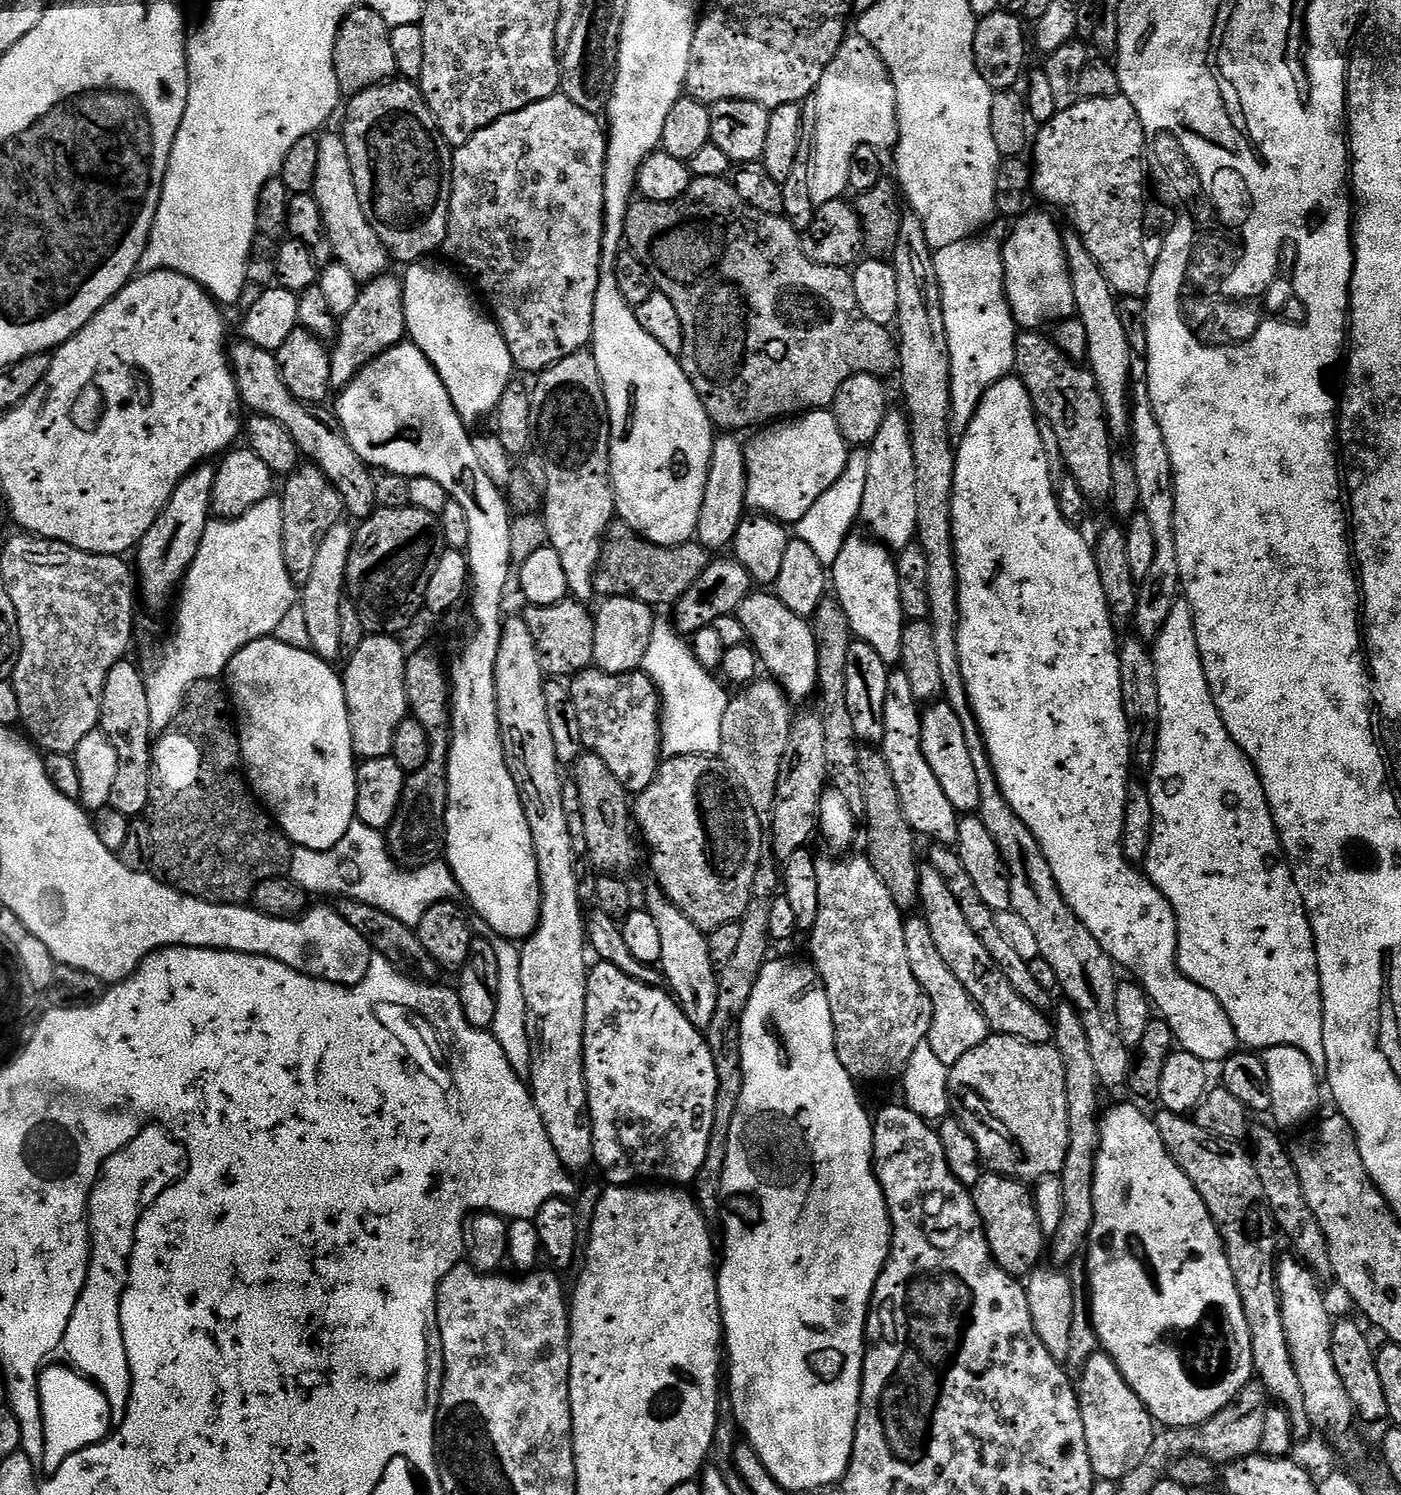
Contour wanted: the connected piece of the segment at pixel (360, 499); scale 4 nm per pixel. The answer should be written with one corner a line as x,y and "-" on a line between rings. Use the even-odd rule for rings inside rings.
241,342
233,348
231,345
230,363
232,378
236,382
236,391
240,393
243,407
248,407
249,413
269,416
274,418
274,422
282,422
290,438
294,438
294,442
300,447
301,453
307,459
309,456
312,459
309,461
321,468
334,490
338,490
345,513
349,517
352,515
351,519
356,522
367,520
378,507
374,498
374,472
362,458
358,458
354,446
350,446
335,411
328,406
307,404
294,398
294,394
286,390
286,382
282,382
275,351

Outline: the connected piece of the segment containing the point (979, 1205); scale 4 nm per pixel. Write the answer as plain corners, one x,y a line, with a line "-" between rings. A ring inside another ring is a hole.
996,1172
981,1175
978,1183
970,1189
972,1201
992,1256
996,1265
1006,1274
1017,1278
1027,1278
1041,1263
1040,1255
1046,1252
1046,1237
1038,1222
1036,1202
1027,1183
1012,1179
1011,1176
999,1176

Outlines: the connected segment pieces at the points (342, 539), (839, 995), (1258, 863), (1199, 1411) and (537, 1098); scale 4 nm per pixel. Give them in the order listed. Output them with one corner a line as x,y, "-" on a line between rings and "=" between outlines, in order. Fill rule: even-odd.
336,523
326,534
326,538
322,538
322,546
318,546
318,555
314,561
314,571
310,574
310,582
302,586
302,605
306,612
311,651
329,662
336,662
336,659
341,659
342,656
342,606
346,602
348,559
354,539
353,525
344,523
=
863,854
848,856
845,860
823,860
817,859
816,869
818,870
818,918
810,931
812,937
812,957
811,963
816,972
820,975
820,980
824,983
826,998
830,1002
830,1014
834,1022
834,1038
836,1039
836,1053
842,1062
842,1066
857,1082
863,1080
884,1080
887,1076
903,1073
904,1067
910,1062
910,1054
918,1050
918,1046
925,1043
932,1021
932,1003
930,998
922,990
918,978
914,978
914,970
910,970
910,957
906,955
906,934
904,933
905,917
894,906
894,898
890,898
886,886
878,882
878,874
870,866
868,857
=
1177,598
1174,602
1174,608
1170,610
1170,616
1166,618
1166,624
1162,626
1162,630
1156,636
1151,650
1158,674
1160,733
1156,743
1156,760
1150,769
1152,777
1146,780
1150,802
1154,806
1152,841
1146,861
1146,875
1152,885
1168,899
1176,915
1176,965
1186,978
1190,978
1190,982
1210,990
1210,994
1214,994
1214,998
1218,998
1222,1010
1226,1010
1226,1014
1230,1018
1236,1031
1237,1041
1241,1045
1252,1050
1263,1050
1274,1046
1294,1046
1298,1050
1302,1050
1302,1054
1306,1054
1306,1058
1310,1058
1310,1066
1314,1066
1317,1076
1327,1077
1326,1048
1322,1042
1324,1003
1320,997
1320,975
1318,974
1316,943
1312,937
1312,924
1308,920
1308,911
1304,908
1302,894
1298,894
1298,886
1292,877
1292,867
1288,865
1284,849
1280,847
1280,835
1276,833
1276,824
1272,820
1272,811
1268,808
1264,787
1256,773
1256,765
1234,742
1234,738
1230,738
1230,734
1218,714
1218,706
1210,694
1210,686
1206,682
1206,670
1202,666
1202,658
1198,650
1194,614
1187,600
=
1116,1104
1112,1109
1103,1113
1100,1122
1100,1149
1096,1151
1096,1169
1094,1170
1094,1222
1090,1226
1088,1243
1086,1245
1086,1288
1092,1291
1090,1295
1090,1315
1092,1318
1092,1329
1096,1332
1096,1339
1099,1347
1112,1357
1117,1370
1126,1378
1126,1382
1138,1394
1138,1398
1151,1414
1157,1425
1169,1428
1189,1428
1195,1424
1205,1424
1212,1420
1214,1414
1218,1414
1231,1400
1236,1399
1236,1395
1253,1383
1254,1380
1254,1354
1252,1353
1252,1339
1250,1338
1250,1322
1246,1322
1246,1314
1242,1310
1242,1298
1238,1298
1238,1286
1234,1286
1234,1270
1230,1270
1230,1262
1226,1258
1224,1244
1220,1240
1220,1232
1216,1228
1216,1223
1212,1221
1212,1215
1208,1212
1206,1202
1198,1194
1198,1190
1186,1178
1186,1174
1174,1162
1174,1158
1166,1150
1162,1138
1158,1134
1158,1126
1151,1115
1147,1116
1140,1108
1135,1108
1132,1104
-
1208,1304
1216,1304
1216,1308
1224,1311
1224,1316
1228,1316
1228,1340
1232,1340
1232,1372
1228,1372
1228,1380
1224,1384
1219,1384
1216,1388
1192,1388
1188,1380
1184,1380
1184,1375
1180,1373
1180,1364
1176,1364
1176,1356
1172,1352
1164,1352
1160,1344
1156,1344
1156,1339
1160,1337
1160,1332
1167,1328
1184,1328
1184,1324
1192,1324
=
509,615
504,621
504,627
500,630
500,645
498,646
498,658
496,659
498,722
500,723
500,737
504,743
504,757
508,763
510,774
514,778
514,782
520,791
520,801
522,802
522,810
526,814
526,822
530,822
530,838
534,838
534,854
538,862
538,878
540,879
540,920
536,924
532,935
523,941
522,947
520,948
520,961
522,962
522,994
526,997
526,1034
530,1038
530,1058
532,1059
530,1091
532,1093
532,1100
536,1104
538,1114
546,1126
546,1134
550,1138
550,1146
554,1146
554,1150
558,1154
560,1161
564,1163
565,1168
575,1170
575,1168
584,1168
587,1164
591,1165
593,1163
592,1126
591,1123
586,1122
588,1087
584,1081
584,1019
586,1018
586,990
588,989
590,964
589,961
584,961
584,952
586,956
586,937
584,935
586,912
585,909
580,909
580,880
576,877
576,863
578,863
578,857
575,854
574,842
570,838
570,830
566,826
565,811
562,808
562,790
564,789
565,781
563,779
560,780
562,765
560,759
554,754
554,737
550,734
550,721
548,721
546,715
545,683
546,677
540,665
538,650
534,646
534,638
530,634
530,626
526,626
526,622
519,615

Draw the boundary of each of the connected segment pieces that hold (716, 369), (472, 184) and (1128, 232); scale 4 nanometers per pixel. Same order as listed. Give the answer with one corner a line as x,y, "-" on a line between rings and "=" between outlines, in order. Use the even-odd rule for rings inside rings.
695,178
692,185
674,202
654,202
637,199
630,207
624,219
624,238
633,256
636,256
650,270
650,278
656,283
656,291
666,294
670,302
674,302
674,310
678,310
678,318
682,321
682,350
678,357
684,367
686,378
694,386
706,414
713,425
720,430
740,430
736,428
759,429
769,422
781,418
792,418
797,414
831,409
834,398
838,394
838,386
846,382
846,378
858,374
870,374
888,378
898,368
898,344
888,328
878,326
878,322
870,322
866,314
862,314
862,306
858,306
858,298
854,296
852,272
847,268
822,266
814,262
804,252
801,233
796,232
794,225
784,216
762,214
762,210
754,210
742,198
738,198
738,190
734,190
731,182
724,178
=
557,94
498,118
490,126
475,132
452,153
452,193
443,251
448,252
449,261
457,260
472,275
471,283
482,297
483,303
492,307
491,315
509,347
515,367
520,372
522,370
539,374
562,358
587,349
592,338
594,298
600,281
600,256
604,252
604,163
608,157
606,128
601,121
599,124
596,120
599,119
593,113
582,110
582,106
574,106
570,98
=
1123,94
1119,96
1111,96
1110,98
1090,98
1089,100
1080,98
1074,106
1070,106
1066,110
1057,112
1053,120
1049,124
1043,125
1039,129
1040,133
1035,133
1034,147
1030,152
1030,167
1032,170
1032,192
1040,195
1048,204
1053,204
1058,211
1064,212
1064,216
1073,224
1075,235
1083,240
1086,250
1090,250
1090,254
1094,258
1094,262
1098,262
1098,266
1102,270
1102,274
1106,274
1106,278
1110,282
1113,292
1117,297
1122,296
1139,296
1147,297
1148,287
1150,286
1150,278
1152,277
1153,261
1150,259
1150,253
1144,249
1144,241
1146,233
1144,233
1144,188
1146,192
1146,145
1144,143
1144,127
1138,118
1138,114
1134,110
1134,106
1129,102

